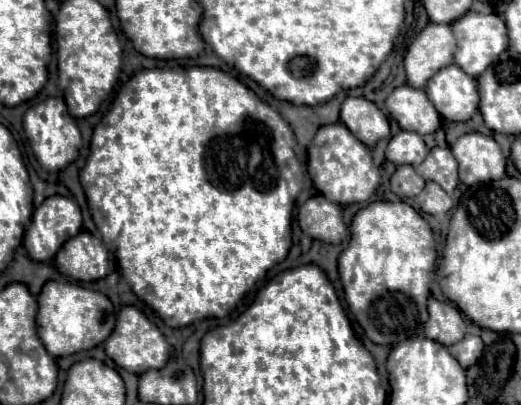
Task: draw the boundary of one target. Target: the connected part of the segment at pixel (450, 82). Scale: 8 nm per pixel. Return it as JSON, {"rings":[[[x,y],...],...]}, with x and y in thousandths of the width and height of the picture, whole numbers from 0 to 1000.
{"rings":[[[875,160],[845,170],[821,200],[818,235],[837,274],[860,299],[898,299],[917,269],[914,195]]]}

